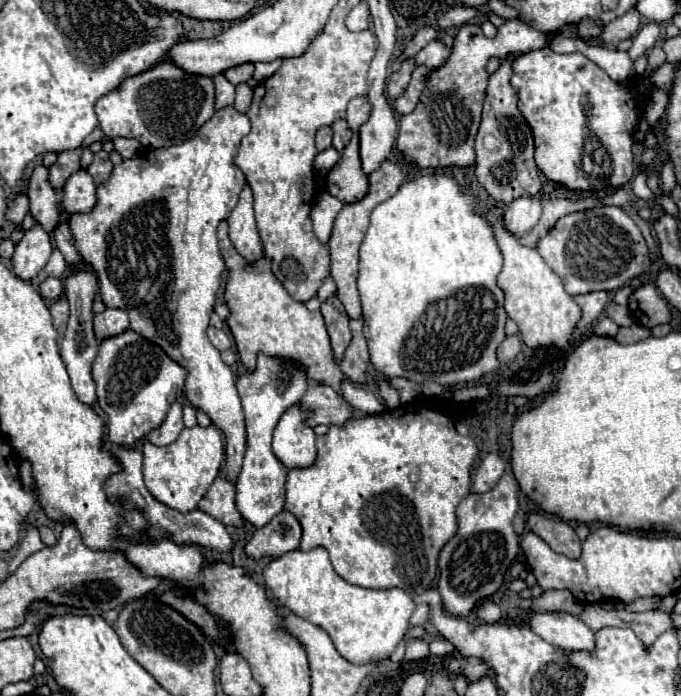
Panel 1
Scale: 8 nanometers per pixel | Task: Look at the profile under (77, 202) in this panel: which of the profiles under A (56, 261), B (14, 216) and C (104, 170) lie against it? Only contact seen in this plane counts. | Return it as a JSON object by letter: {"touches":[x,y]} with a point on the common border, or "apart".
{"A":"apart","B":"apart","C":{"touches":[91,177]}}

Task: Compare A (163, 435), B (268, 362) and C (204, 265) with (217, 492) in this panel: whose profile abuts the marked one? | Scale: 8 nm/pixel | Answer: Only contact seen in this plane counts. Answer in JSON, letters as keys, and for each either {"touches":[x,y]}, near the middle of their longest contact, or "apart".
{"A":"apart","B":{"touches":[236,504]},"C":{"touches":[227,479]}}

